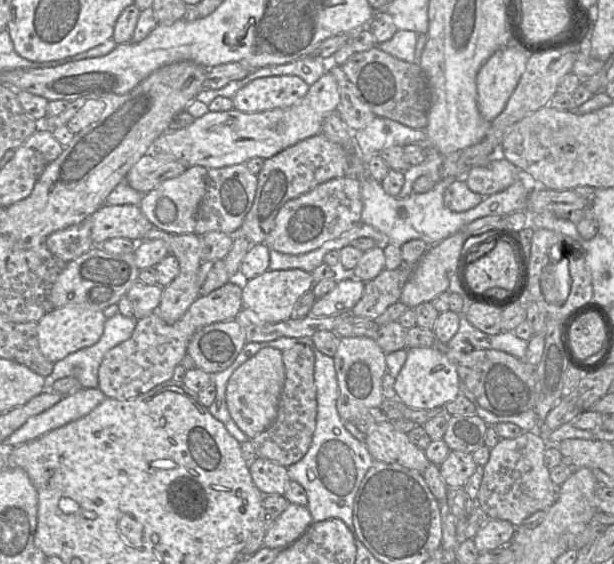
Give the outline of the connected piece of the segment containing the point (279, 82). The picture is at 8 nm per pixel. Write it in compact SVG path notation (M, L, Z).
M279 75L252 80L232 97L233 109L246 112L264 112L286 108L300 101L309 85L295 75Z

